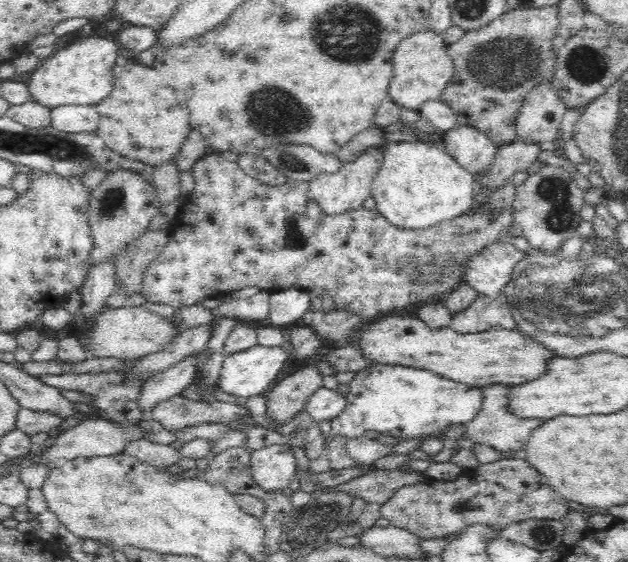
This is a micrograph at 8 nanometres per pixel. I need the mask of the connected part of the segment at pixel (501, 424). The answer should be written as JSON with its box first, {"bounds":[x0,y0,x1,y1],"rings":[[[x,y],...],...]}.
{"bounds":[464,384,542,454],"rings":[[[504,384],[482,387],[484,400],[482,402],[482,410],[478,412],[478,416],[472,422],[466,422],[464,427],[464,437],[470,439],[473,443],[480,443],[495,448],[498,452],[517,452],[523,454],[524,448],[532,434],[532,431],[538,426],[542,426],[542,420],[536,418],[528,418],[521,420],[509,410],[509,394],[512,385]]]}

